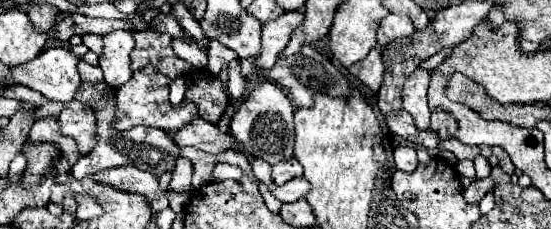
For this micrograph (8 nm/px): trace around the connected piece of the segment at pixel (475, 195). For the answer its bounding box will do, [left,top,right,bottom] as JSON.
[463,177,493,203]

